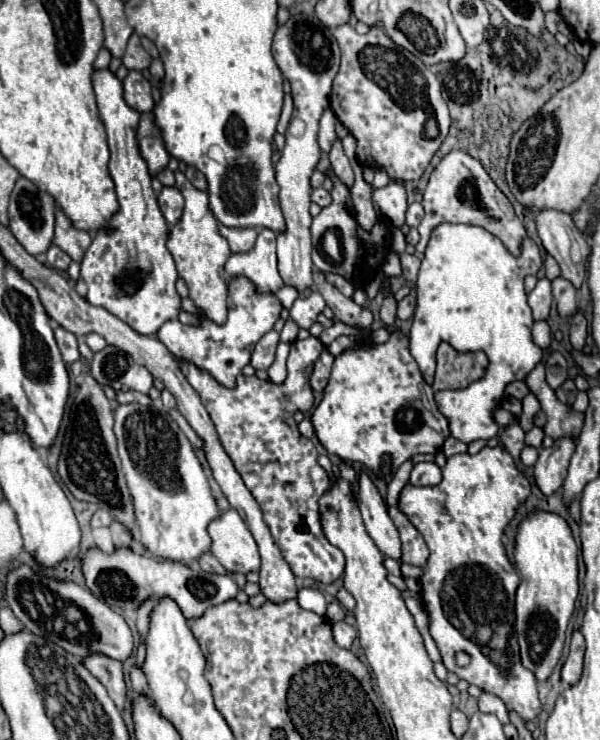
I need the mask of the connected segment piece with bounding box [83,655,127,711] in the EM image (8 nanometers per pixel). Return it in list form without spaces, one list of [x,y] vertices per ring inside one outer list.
[[[89,655],[89,657],[85,657],[83,663],[107,687],[115,705],[119,707],[119,711],[123,711],[125,701],[127,701],[127,685],[125,685],[123,665],[105,655]]]

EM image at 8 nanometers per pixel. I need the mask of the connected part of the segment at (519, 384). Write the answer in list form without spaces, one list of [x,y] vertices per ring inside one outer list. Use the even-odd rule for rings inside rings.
[[[513,381],[513,383],[509,383],[509,385],[507,385],[505,393],[507,393],[507,395],[511,395],[511,397],[517,397],[517,399],[523,399],[523,397],[529,393],[529,389],[527,389],[525,381]]]

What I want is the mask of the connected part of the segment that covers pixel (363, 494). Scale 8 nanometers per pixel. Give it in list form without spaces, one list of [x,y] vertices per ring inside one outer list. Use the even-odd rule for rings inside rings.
[[[367,471],[359,473],[359,489],[357,489],[357,507],[361,511],[363,523],[379,551],[387,557],[399,559],[401,557],[401,541],[399,533],[387,515],[387,505],[379,495],[371,475]]]

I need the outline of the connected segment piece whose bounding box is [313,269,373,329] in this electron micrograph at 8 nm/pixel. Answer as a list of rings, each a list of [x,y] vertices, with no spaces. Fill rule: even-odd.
[[[315,269],[313,271],[313,281],[315,281],[317,291],[323,295],[325,303],[335,313],[337,321],[343,321],[343,323],[353,325],[353,327],[363,327],[363,329],[371,327],[371,321],[373,321],[371,311],[367,307],[357,305],[353,299],[347,299],[339,289],[333,289],[333,285],[329,285],[323,271]]]

